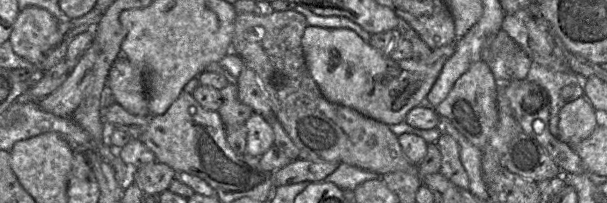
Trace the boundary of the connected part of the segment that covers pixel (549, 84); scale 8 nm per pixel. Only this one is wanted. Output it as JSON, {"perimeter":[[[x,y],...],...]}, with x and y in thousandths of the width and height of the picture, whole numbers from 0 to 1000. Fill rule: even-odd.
{"perimeter":[[[878,300],[875,310],[875,325],[871,335],[871,350],[870,350],[865,389],[888,419],[893,438],[896,438],[900,448],[901,473],[903,473],[901,507],[888,547],[881,552],[881,557],[870,552],[875,571],[885,571],[886,552],[890,552],[896,527],[901,527],[903,547],[906,552],[908,527],[914,522],[914,517],[919,517],[919,537],[923,547],[923,537],[928,522],[931,522],[932,512],[936,512],[956,478],[962,478],[960,394],[964,384],[959,384],[957,374],[944,360],[942,350],[934,350],[934,355],[908,350],[908,345],[901,340],[900,330],[896,330],[895,320],[888,315],[886,305]],[[934,419],[944,429],[944,463],[937,483],[928,483],[924,468],[924,438]]]}

